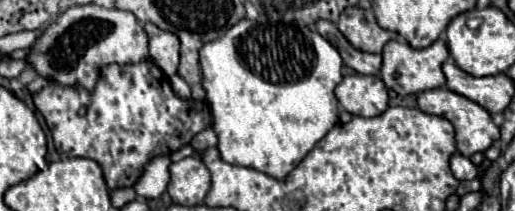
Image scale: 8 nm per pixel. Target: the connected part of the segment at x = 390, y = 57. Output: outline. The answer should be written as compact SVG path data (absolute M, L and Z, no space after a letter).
M391 40L385 44L381 58L383 58L381 78L383 78L385 86L395 90L401 96L419 94L419 92L431 90L431 88L441 88L445 84L445 76L441 70L441 64L449 58L449 50L447 50L445 40L437 40L423 50L415 50L407 42L401 42L401 40Z

